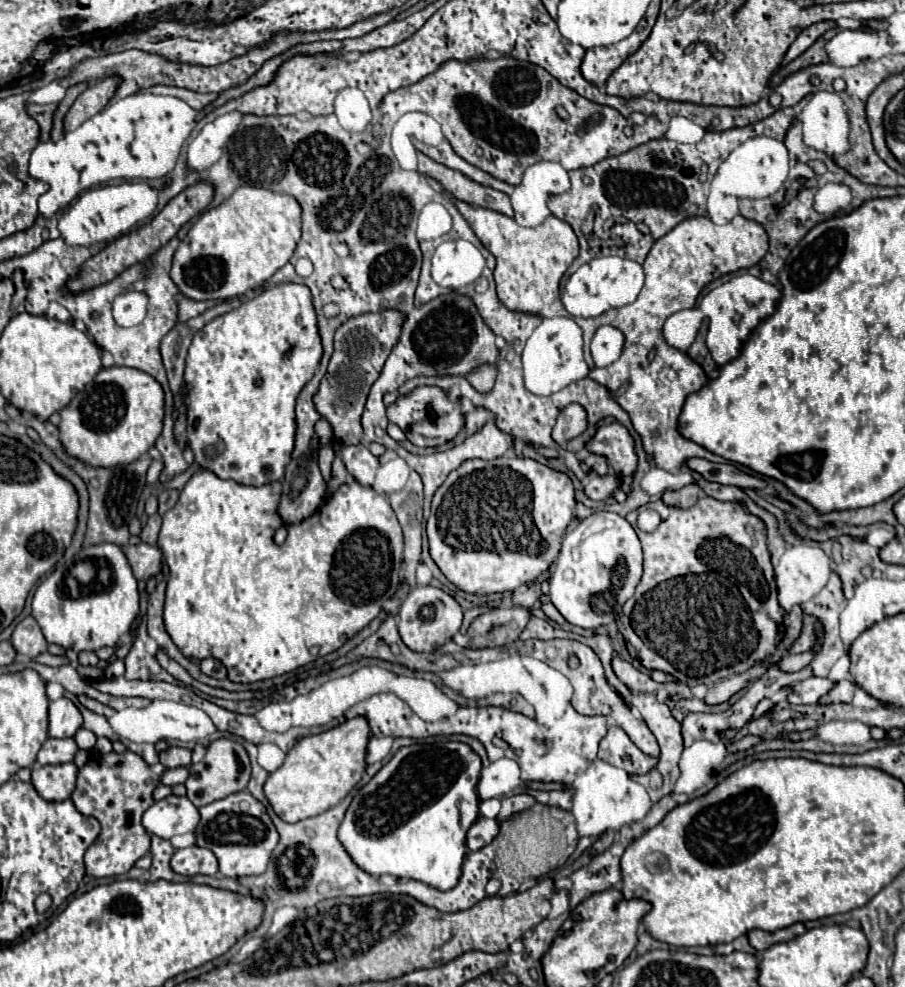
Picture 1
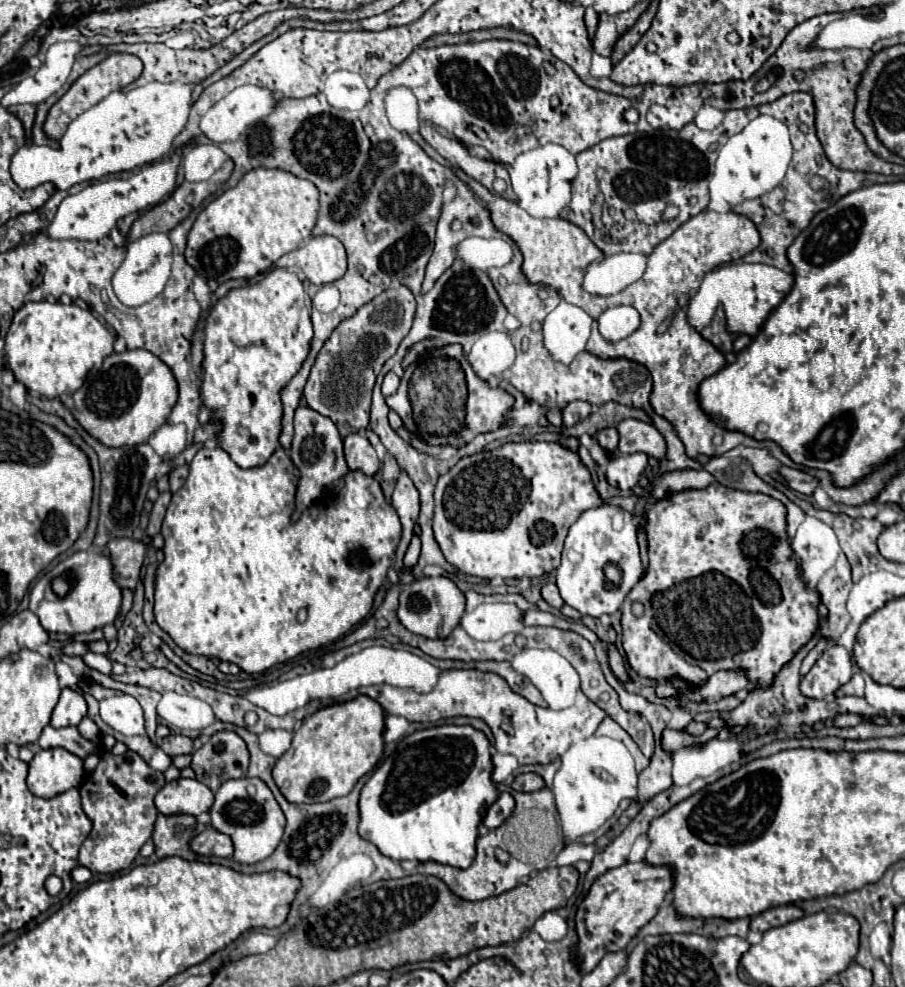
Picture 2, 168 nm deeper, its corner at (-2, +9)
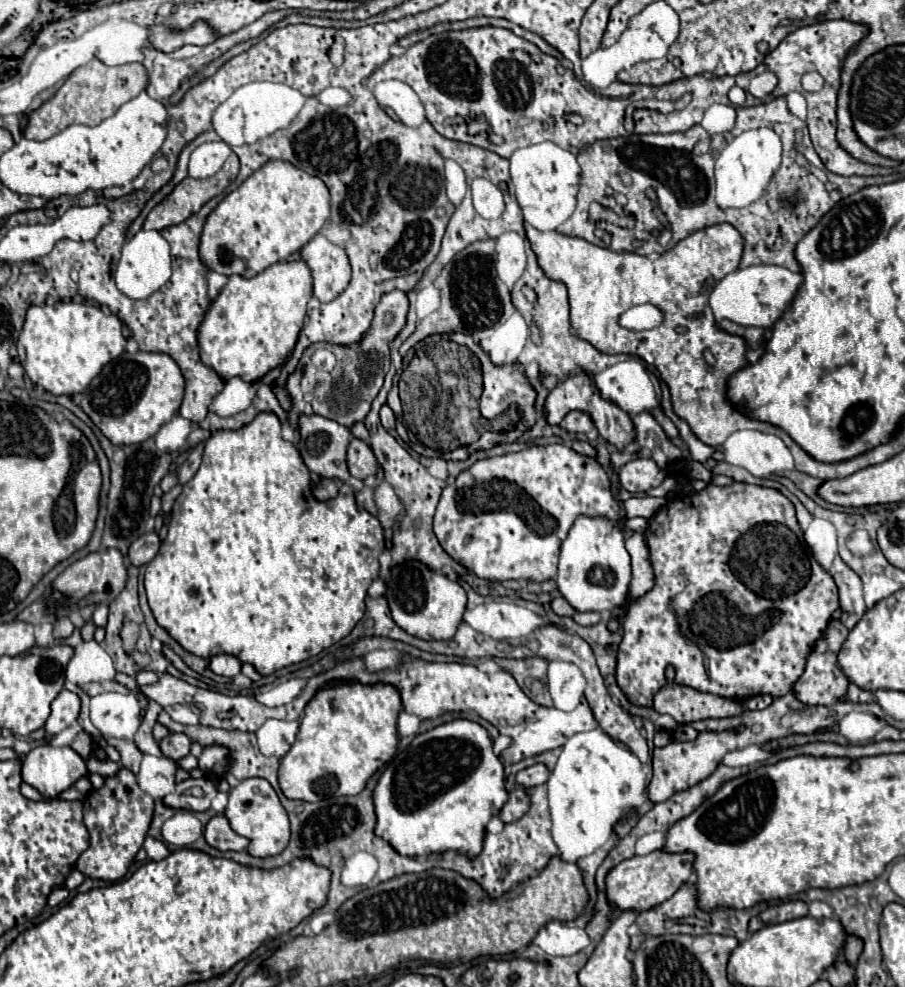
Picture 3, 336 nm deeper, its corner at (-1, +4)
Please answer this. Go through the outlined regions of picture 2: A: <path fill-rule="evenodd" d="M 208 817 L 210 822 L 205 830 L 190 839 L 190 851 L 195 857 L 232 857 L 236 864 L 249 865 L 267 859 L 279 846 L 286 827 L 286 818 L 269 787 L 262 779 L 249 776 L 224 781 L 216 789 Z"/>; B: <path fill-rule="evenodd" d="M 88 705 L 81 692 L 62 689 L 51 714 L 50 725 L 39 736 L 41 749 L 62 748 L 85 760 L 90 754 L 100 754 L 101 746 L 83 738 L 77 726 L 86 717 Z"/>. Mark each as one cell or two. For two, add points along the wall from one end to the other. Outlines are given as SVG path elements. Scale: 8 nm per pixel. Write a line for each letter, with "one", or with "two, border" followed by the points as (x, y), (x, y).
A: two, border (209, 825), (230, 839), (233, 848), (232, 856)
B: two, border (50, 725), (57, 728), (70, 725), (75, 726)

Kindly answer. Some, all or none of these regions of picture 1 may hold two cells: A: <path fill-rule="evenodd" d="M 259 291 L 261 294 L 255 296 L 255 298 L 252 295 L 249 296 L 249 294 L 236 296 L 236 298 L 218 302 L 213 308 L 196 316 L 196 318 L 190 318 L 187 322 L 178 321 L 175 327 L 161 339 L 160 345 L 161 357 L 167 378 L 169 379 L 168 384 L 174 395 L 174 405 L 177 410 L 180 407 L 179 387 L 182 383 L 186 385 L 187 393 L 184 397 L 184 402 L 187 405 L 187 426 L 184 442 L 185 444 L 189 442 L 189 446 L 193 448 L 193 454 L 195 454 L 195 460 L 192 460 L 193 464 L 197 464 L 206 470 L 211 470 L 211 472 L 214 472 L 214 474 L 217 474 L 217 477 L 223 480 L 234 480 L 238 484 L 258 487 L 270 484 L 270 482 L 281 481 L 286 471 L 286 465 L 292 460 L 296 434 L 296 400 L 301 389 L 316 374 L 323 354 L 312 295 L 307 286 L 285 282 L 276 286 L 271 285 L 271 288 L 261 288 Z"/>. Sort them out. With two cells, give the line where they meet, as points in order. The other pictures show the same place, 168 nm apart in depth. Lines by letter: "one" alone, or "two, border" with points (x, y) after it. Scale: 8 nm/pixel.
A: two, border (249, 296), (233, 309), (213, 317), (194, 334), (186, 354), (183, 372), (184, 382)

